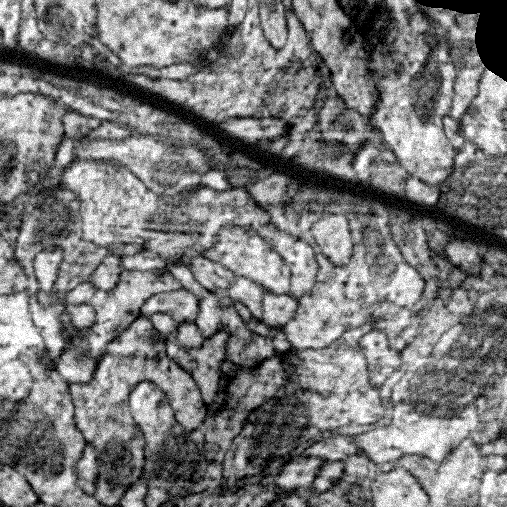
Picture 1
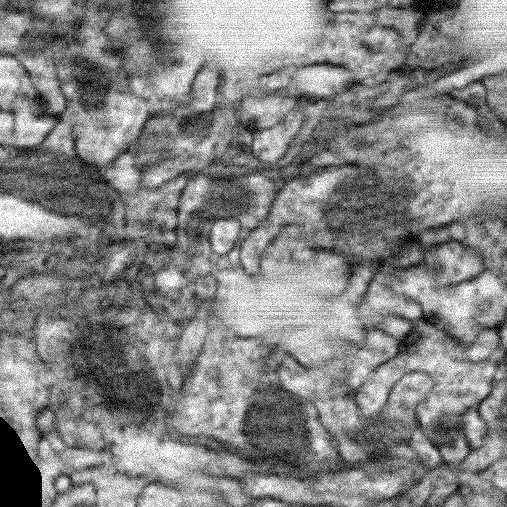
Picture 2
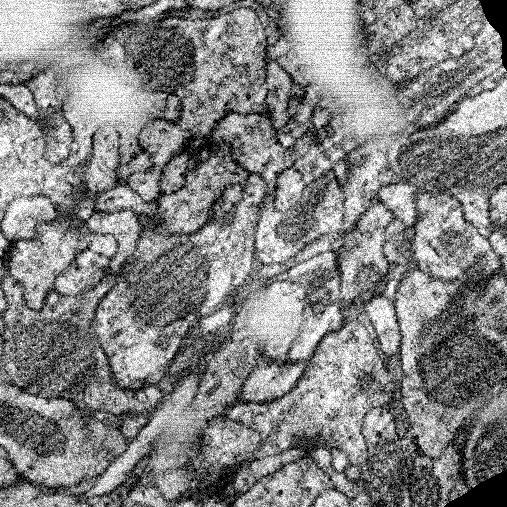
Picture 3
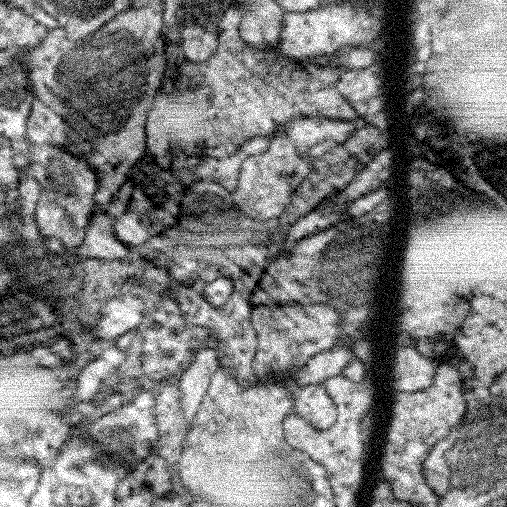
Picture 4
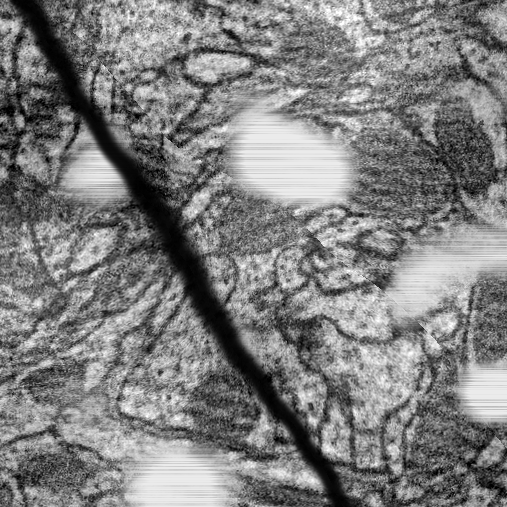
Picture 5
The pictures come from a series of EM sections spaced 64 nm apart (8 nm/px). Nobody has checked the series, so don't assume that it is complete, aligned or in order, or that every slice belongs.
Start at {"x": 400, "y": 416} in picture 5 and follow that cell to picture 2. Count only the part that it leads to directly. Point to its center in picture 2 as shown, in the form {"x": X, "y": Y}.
{"x": 476, "y": 427}

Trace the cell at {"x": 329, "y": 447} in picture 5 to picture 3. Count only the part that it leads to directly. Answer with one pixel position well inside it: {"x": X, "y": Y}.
{"x": 18, "y": 95}

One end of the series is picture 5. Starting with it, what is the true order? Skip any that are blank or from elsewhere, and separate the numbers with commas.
5, 4, 3, 2, 1

